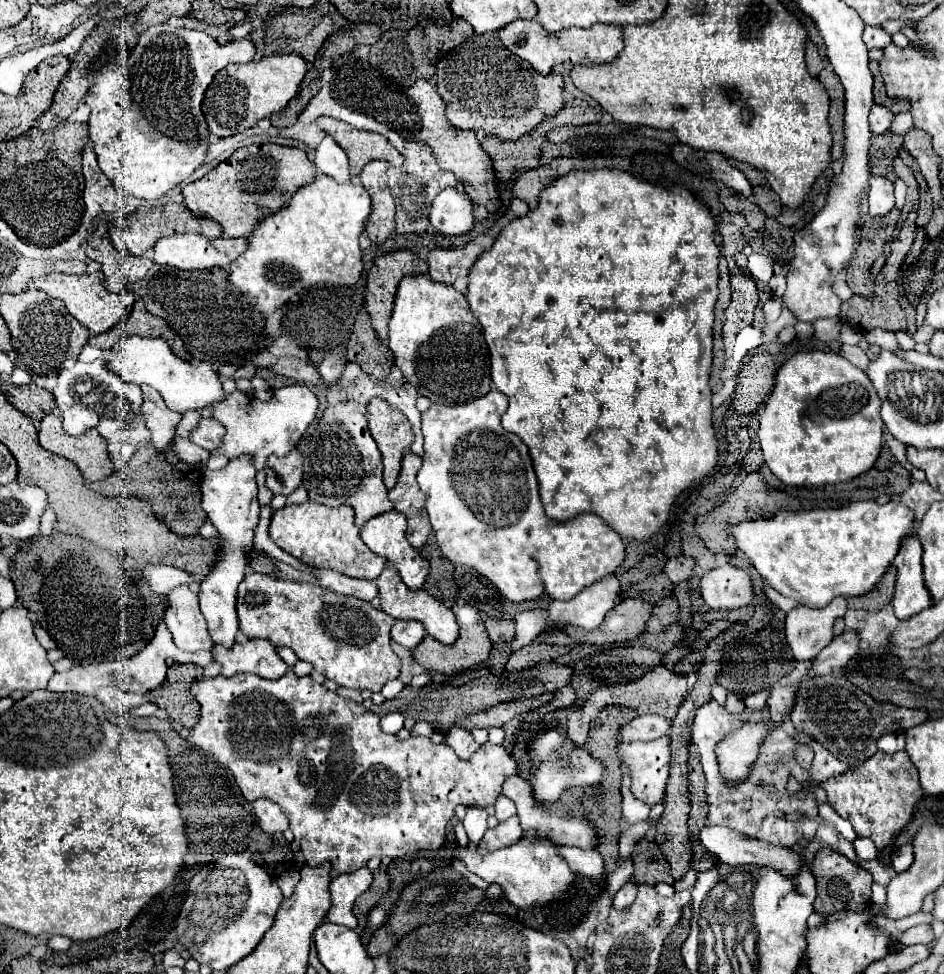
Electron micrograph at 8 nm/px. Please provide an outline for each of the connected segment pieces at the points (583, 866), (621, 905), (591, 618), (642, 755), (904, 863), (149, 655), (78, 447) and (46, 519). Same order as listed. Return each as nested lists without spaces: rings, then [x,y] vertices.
[[[560,846],[560,856],[568,860],[568,866],[582,876],[600,880],[604,874],[604,860],[596,850],[580,850],[572,846]]]
[[[628,880],[616,894],[614,898],[614,908],[616,910],[624,910],[626,906],[630,906],[636,900],[636,892],[638,892],[638,882],[636,880]]]
[[[610,576],[610,578],[604,578],[596,584],[592,584],[588,590],[582,590],[576,598],[568,600],[568,602],[558,602],[558,600],[552,600],[550,606],[548,606],[548,628],[562,628],[562,626],[580,626],[584,630],[596,630],[600,626],[600,622],[604,620],[606,612],[612,610],[612,606],[620,604],[622,596],[620,596],[620,584],[616,580],[616,576]]]
[[[670,738],[652,742],[620,742],[618,756],[632,776],[632,794],[654,806],[664,800],[664,788],[670,768]]]
[[[904,844],[892,854],[892,868],[896,872],[904,872],[910,868],[912,860],[914,860],[914,848],[912,848],[912,844]]]
[[[160,624],[156,628],[154,638],[150,640],[150,644],[140,654],[136,654],[132,658],[122,658],[122,660],[116,660],[116,662],[98,662],[98,664],[88,664],[88,666],[74,666],[70,672],[54,674],[52,680],[48,682],[48,690],[50,692],[94,694],[102,686],[118,686],[118,688],[128,690],[128,692],[146,694],[146,692],[158,688],[166,680],[166,668],[168,668],[166,666],[166,658],[173,658],[175,662],[181,664],[193,663],[201,667],[205,667],[213,661],[210,650],[202,650],[196,653],[185,653],[184,651],[178,650],[174,646],[174,642],[170,640],[170,632],[166,630],[166,626]]]
[[[46,414],[42,418],[38,440],[40,440],[42,448],[46,448],[46,450],[50,450],[54,454],[60,454],[60,456],[72,460],[88,482],[104,480],[104,478],[108,478],[114,472],[114,466],[112,466],[112,460],[110,460],[110,452],[108,452],[108,442],[98,434],[98,430],[88,430],[86,434],[80,434],[80,436],[68,436],[62,430],[62,418],[58,418],[54,414]]]
[[[46,508],[44,514],[42,514],[42,518],[40,518],[40,532],[44,536],[50,536],[54,532],[54,520],[56,520],[54,510],[52,508]]]

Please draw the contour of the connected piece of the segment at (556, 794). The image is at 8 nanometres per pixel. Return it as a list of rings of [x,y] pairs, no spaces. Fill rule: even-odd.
[[[548,730],[548,732],[540,734],[530,744],[528,754],[538,756],[540,766],[538,766],[538,770],[534,770],[532,784],[534,784],[536,798],[546,806],[558,802],[560,796],[572,786],[584,786],[584,784],[592,786],[592,784],[598,784],[602,780],[602,764],[596,758],[592,758],[584,748],[576,746],[570,740],[564,740],[562,734],[556,730]]]

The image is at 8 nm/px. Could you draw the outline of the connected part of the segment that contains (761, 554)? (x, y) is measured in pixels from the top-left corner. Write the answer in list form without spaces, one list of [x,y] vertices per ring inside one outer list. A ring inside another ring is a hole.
[[[874,500],[866,502],[852,502],[844,508],[814,508],[814,510],[800,510],[800,512],[780,512],[770,520],[752,520],[740,522],[730,528],[738,548],[750,558],[754,568],[760,576],[780,594],[798,600],[810,608],[826,606],[836,596],[862,596],[876,582],[880,576],[886,574],[894,556],[900,550],[900,542],[914,534],[914,512],[904,506],[902,502],[888,502],[878,504]]]

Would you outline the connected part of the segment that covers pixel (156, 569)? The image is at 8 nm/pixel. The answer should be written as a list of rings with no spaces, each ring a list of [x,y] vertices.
[[[164,564],[144,566],[142,576],[148,580],[150,588],[156,594],[166,594],[176,586],[188,586],[192,592],[200,594],[200,578],[196,578],[184,570],[172,568],[172,566],[164,566]]]

